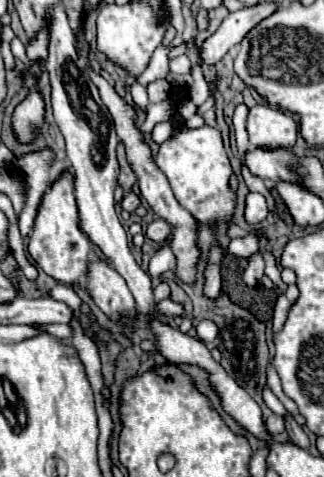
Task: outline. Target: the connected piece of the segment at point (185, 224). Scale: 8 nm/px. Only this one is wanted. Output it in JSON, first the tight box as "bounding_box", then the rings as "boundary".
{"bounding_box":[90,70,200,282],"boundary":[[[90,70],[90,76],[92,76],[94,84],[96,84],[98,90],[100,90],[102,102],[108,106],[108,110],[110,110],[112,116],[114,116],[118,136],[120,136],[120,140],[122,140],[124,146],[126,146],[128,162],[132,164],[132,168],[134,168],[134,172],[136,172],[136,178],[138,178],[138,184],[140,184],[140,196],[150,204],[150,208],[152,208],[160,218],[164,218],[164,220],[172,226],[174,240],[172,240],[168,246],[174,250],[176,260],[178,260],[178,264],[176,264],[176,274],[178,274],[178,278],[180,278],[182,282],[192,282],[192,280],[194,280],[194,272],[196,272],[196,260],[198,260],[198,256],[200,256],[198,246],[196,246],[196,240],[198,240],[198,236],[196,236],[196,220],[194,220],[194,216],[192,216],[186,208],[182,208],[182,206],[178,204],[178,200],[174,198],[174,194],[172,194],[172,190],[170,190],[170,184],[168,184],[166,176],[164,176],[164,174],[160,172],[160,168],[154,164],[152,154],[150,154],[150,146],[142,140],[142,134],[136,130],[136,124],[134,124],[136,110],[134,110],[134,106],[128,106],[128,104],[116,94],[116,90],[114,90],[98,72],[92,72],[92,70]]]}

